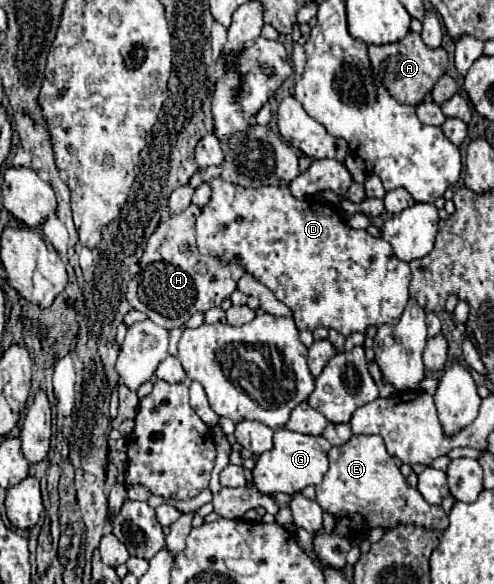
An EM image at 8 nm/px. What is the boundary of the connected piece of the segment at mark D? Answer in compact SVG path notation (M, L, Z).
M214 179L210 183L214 187L214 197L210 199L210 203L204 207L204 213L202 217L198 217L194 229L196 229L196 241L198 241L198 249L200 253L214 253L218 255L220 259L224 261L232 261L234 257L238 257L238 261L244 265L244 269L248 273L252 273L256 279L260 279L274 295L276 299L280 301L282 297L282 303L286 307L290 307L292 311L292 317L298 325L298 329L306 329L306 331L314 331L316 327L326 327L326 329L336 329L338 333L342 333L344 337L350 335L350 333L364 333L370 325L374 327L380 327L384 323L388 325L396 325L400 321L400 315L406 307L406 301L408 301L408 283L410 283L410 267L404 263L404 261L398 261L390 249L390 245L378 237L372 237L368 235L366 231L356 231L352 229L340 215L336 215L336 211L326 205L324 201L312 201L312 199L306 199L306 201L300 201L300 199L294 199L290 195L290 189L278 189L278 187L258 187L258 189L244 189L240 185L230 185L222 179Z

